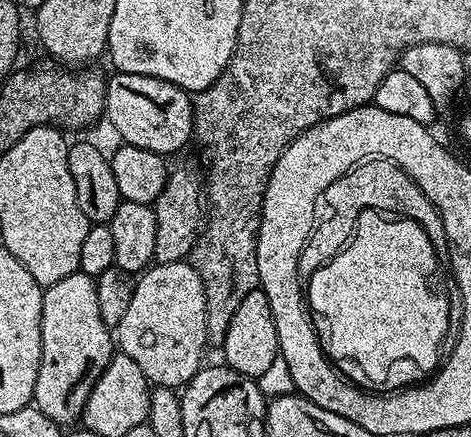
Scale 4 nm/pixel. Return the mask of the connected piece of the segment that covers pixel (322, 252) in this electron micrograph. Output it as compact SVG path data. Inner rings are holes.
M371 159L355 165L353 169L340 175L340 179L328 183L320 199L316 199L312 231L300 251L298 260L298 278L302 282L309 282L313 273L320 271L320 267L329 263L346 246L352 233L352 226L365 209L380 209L384 213L401 215L420 223L420 227L424 227L424 235L428 235L432 247L439 253L438 262L443 267L449 266L450 254L447 252L444 223L436 207L400 166L394 164L393 161Z

